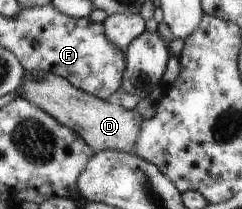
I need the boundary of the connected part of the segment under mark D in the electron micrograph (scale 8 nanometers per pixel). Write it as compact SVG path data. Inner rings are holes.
M27 72L23 76L24 83L17 86L20 97L44 109L49 116L56 118L62 125L72 129L95 150L95 152L113 149L133 153L136 140L140 138L143 118L137 108L126 109L122 105L114 105L101 100L88 92L78 89L65 77L57 76L53 72Z

